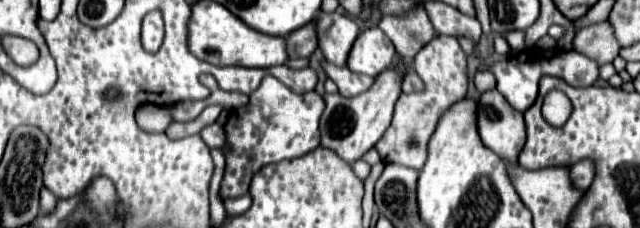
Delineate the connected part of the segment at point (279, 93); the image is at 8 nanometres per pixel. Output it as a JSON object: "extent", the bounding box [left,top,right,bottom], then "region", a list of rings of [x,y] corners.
{"extent":[220,76,324,198],"region":[[[266,76],[256,92],[250,94],[250,102],[234,110],[226,122],[226,172],[220,186],[222,198],[240,196],[248,192],[250,178],[262,166],[304,156],[320,146],[318,122],[324,110],[324,100],[316,92],[294,94],[282,82]]]}

